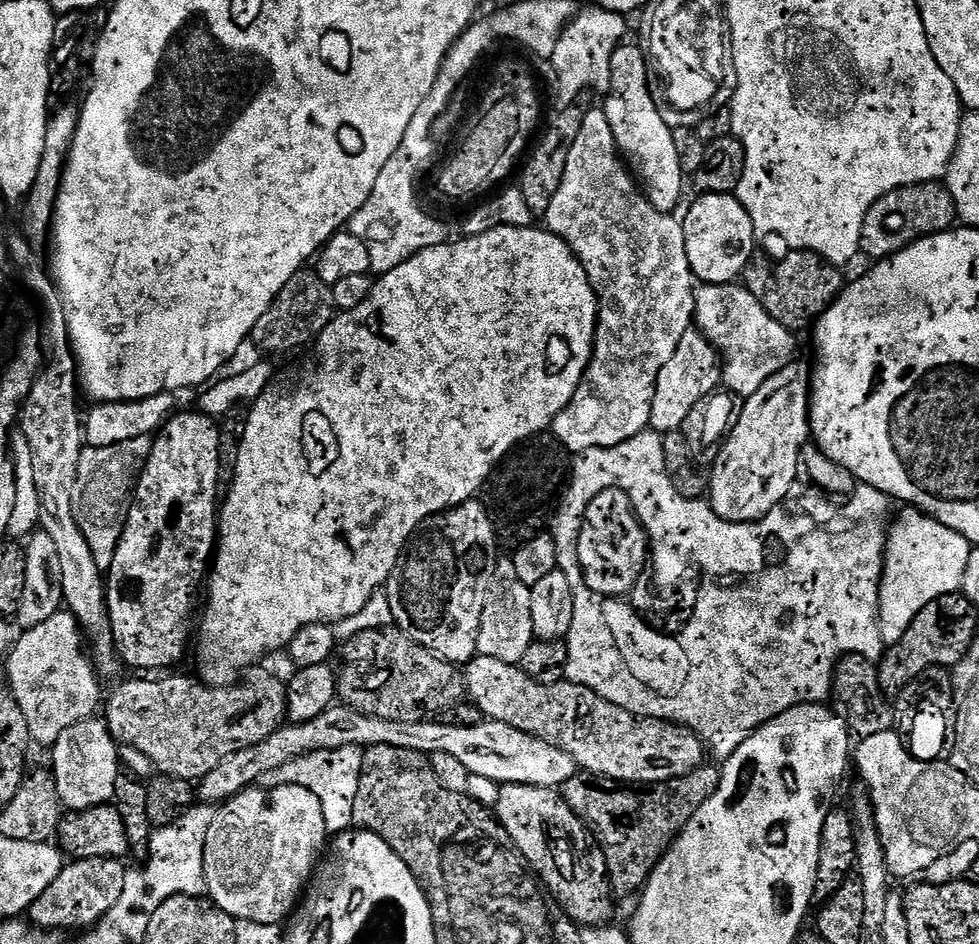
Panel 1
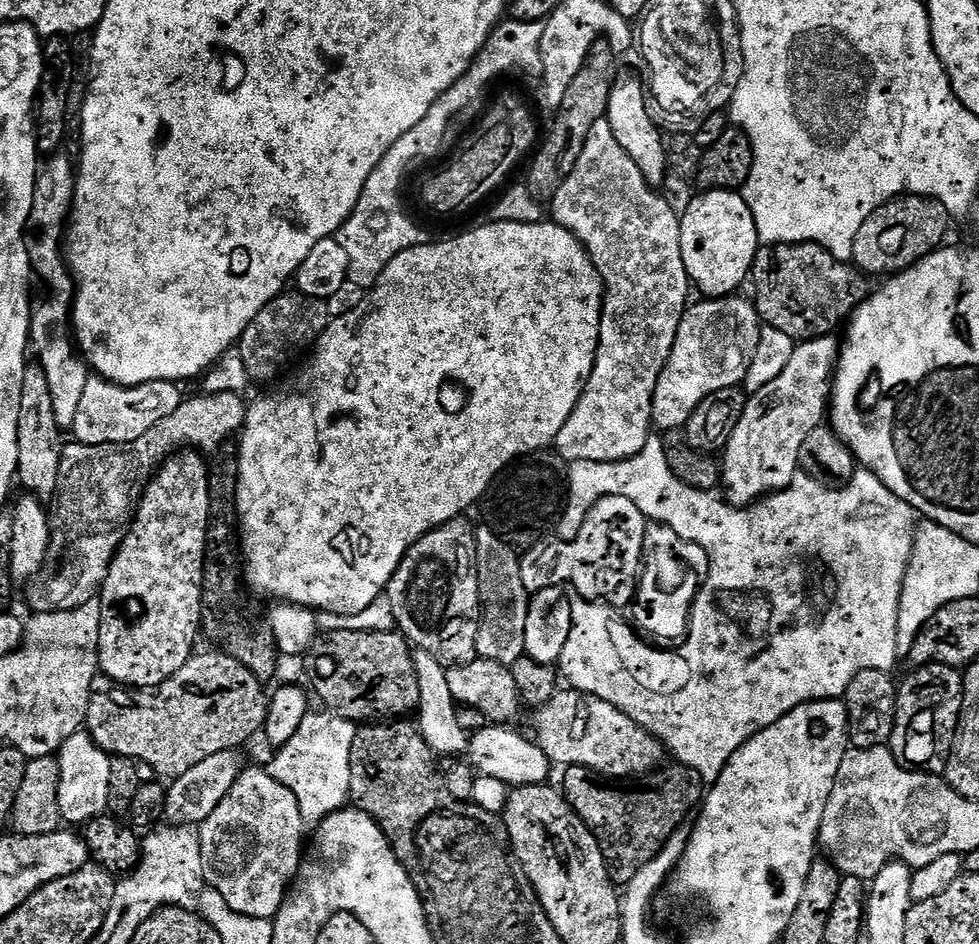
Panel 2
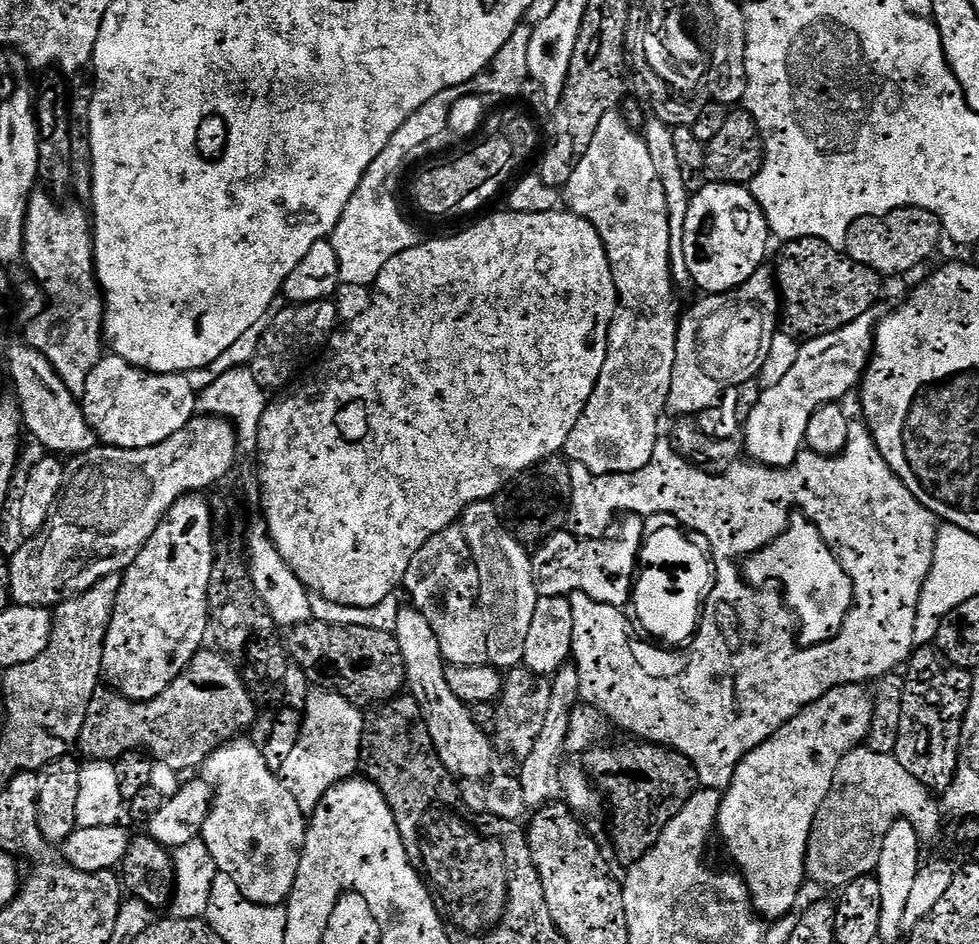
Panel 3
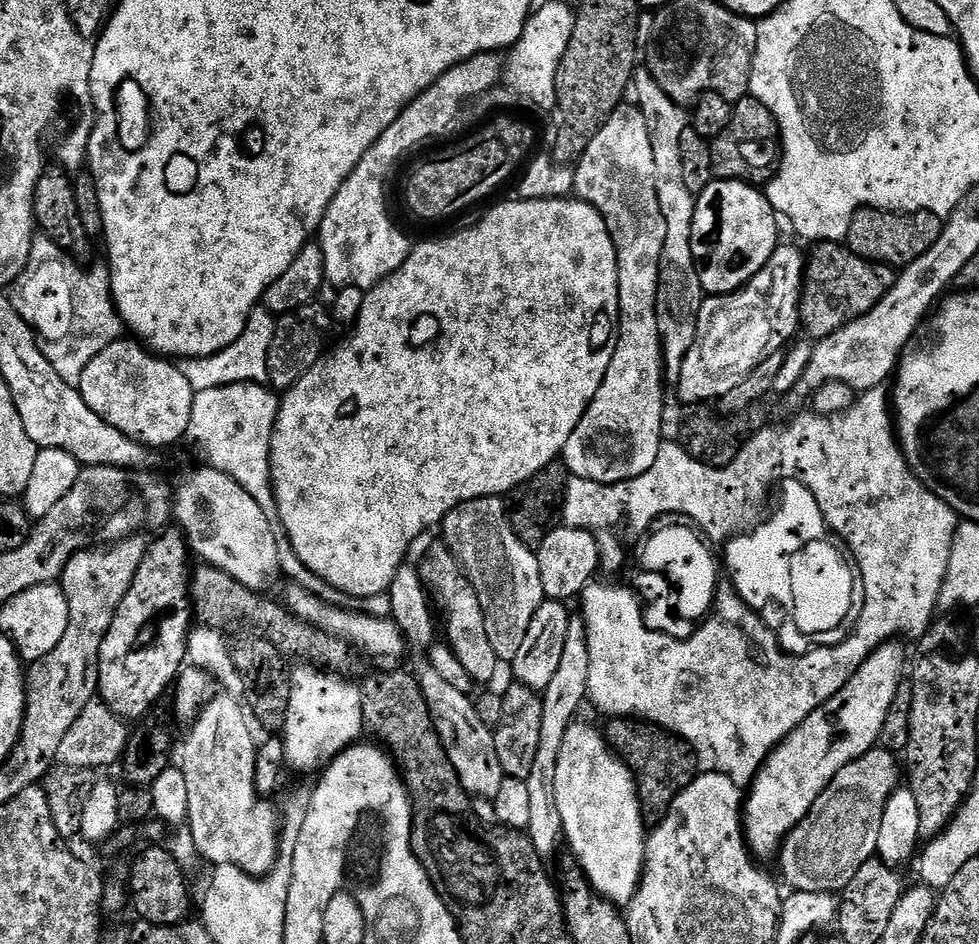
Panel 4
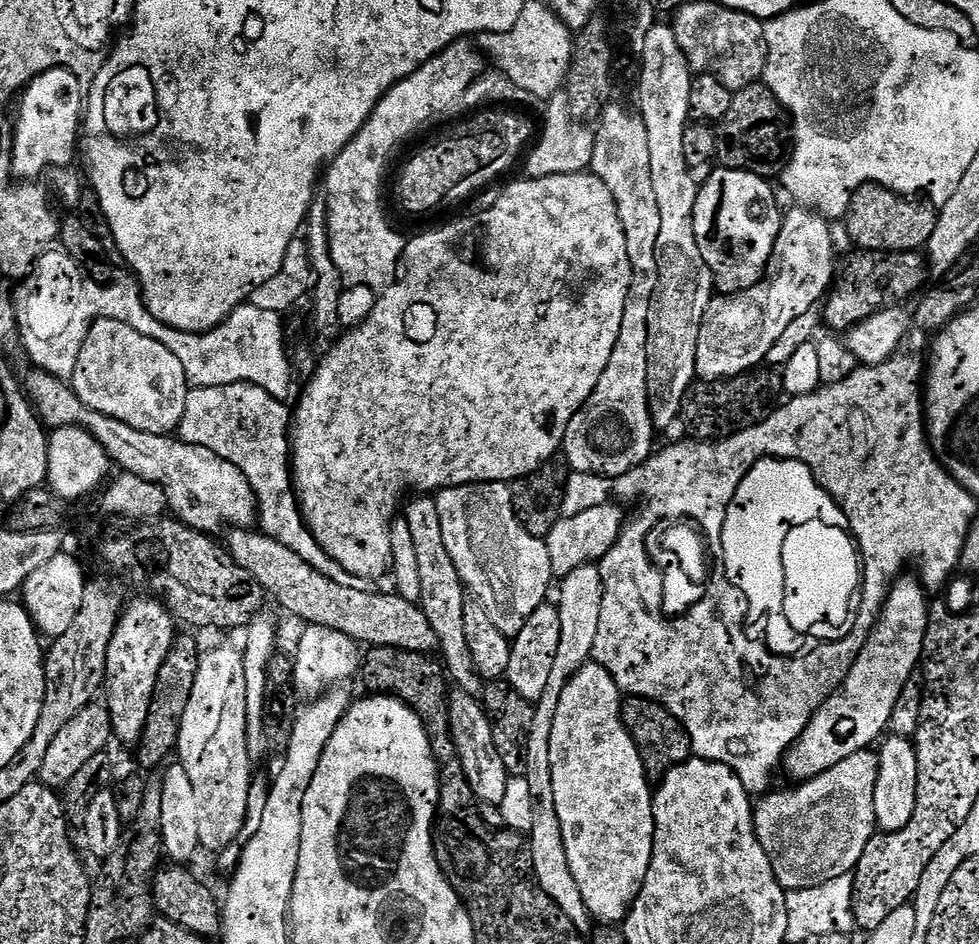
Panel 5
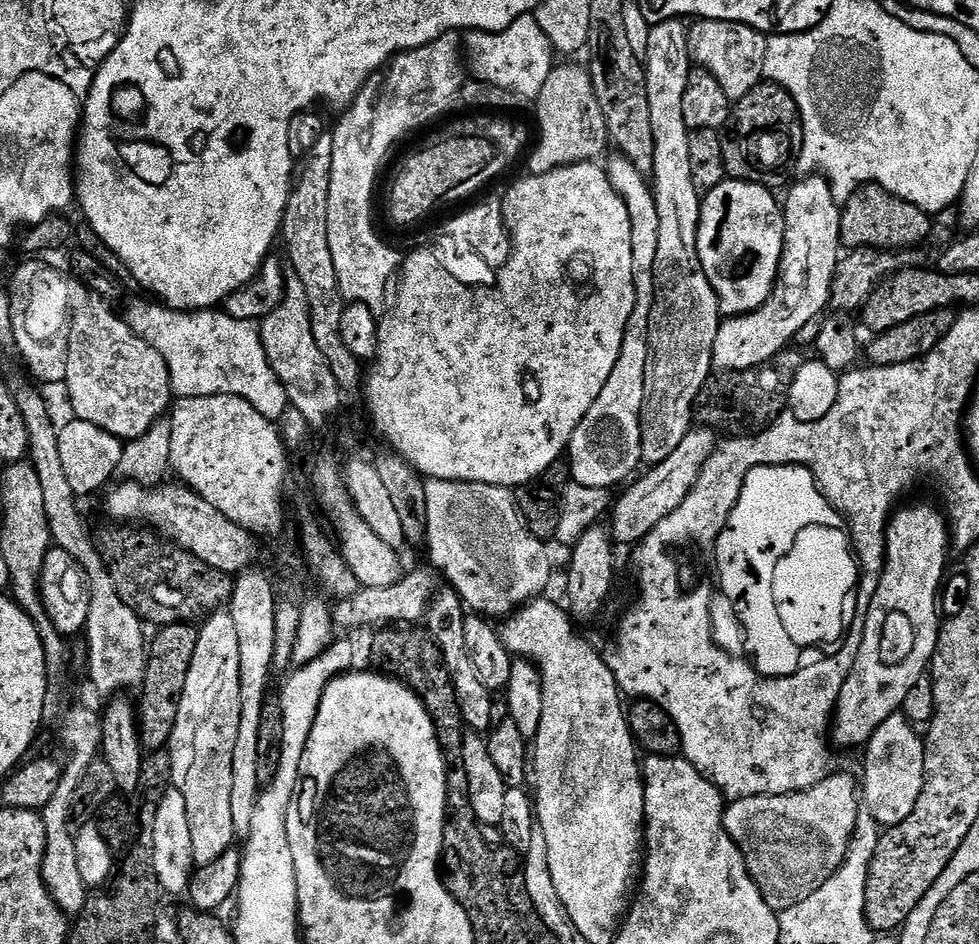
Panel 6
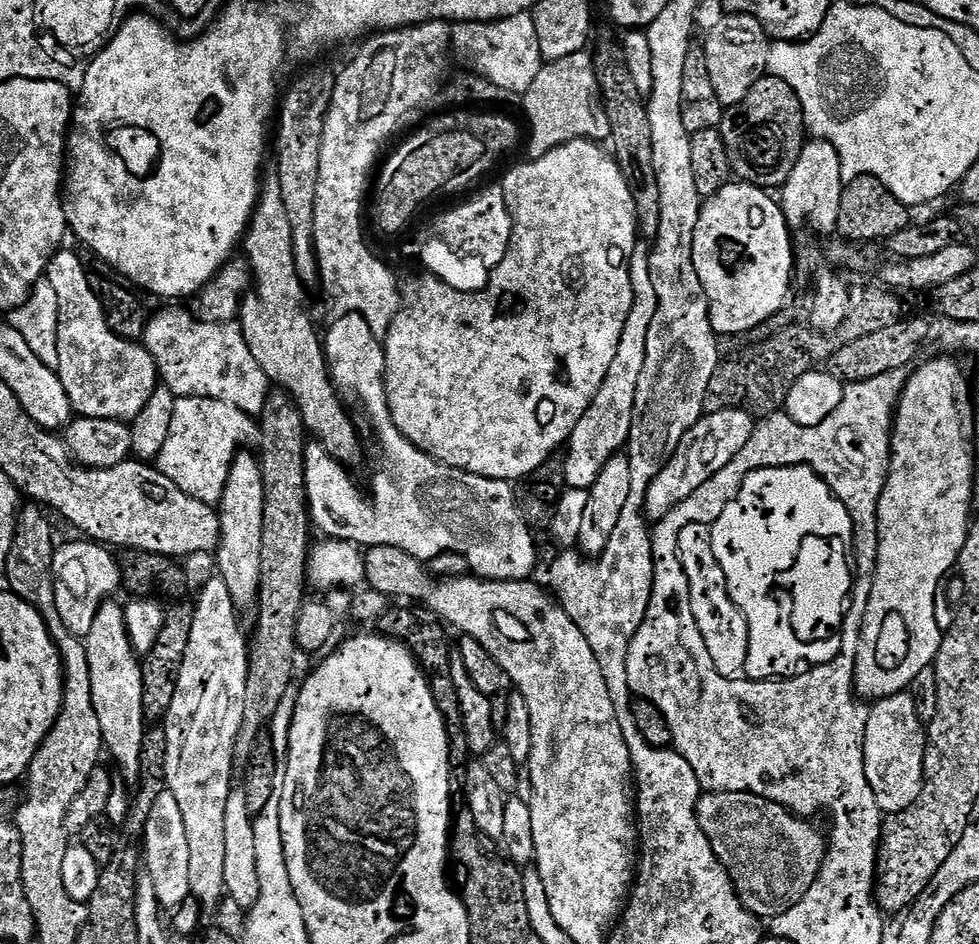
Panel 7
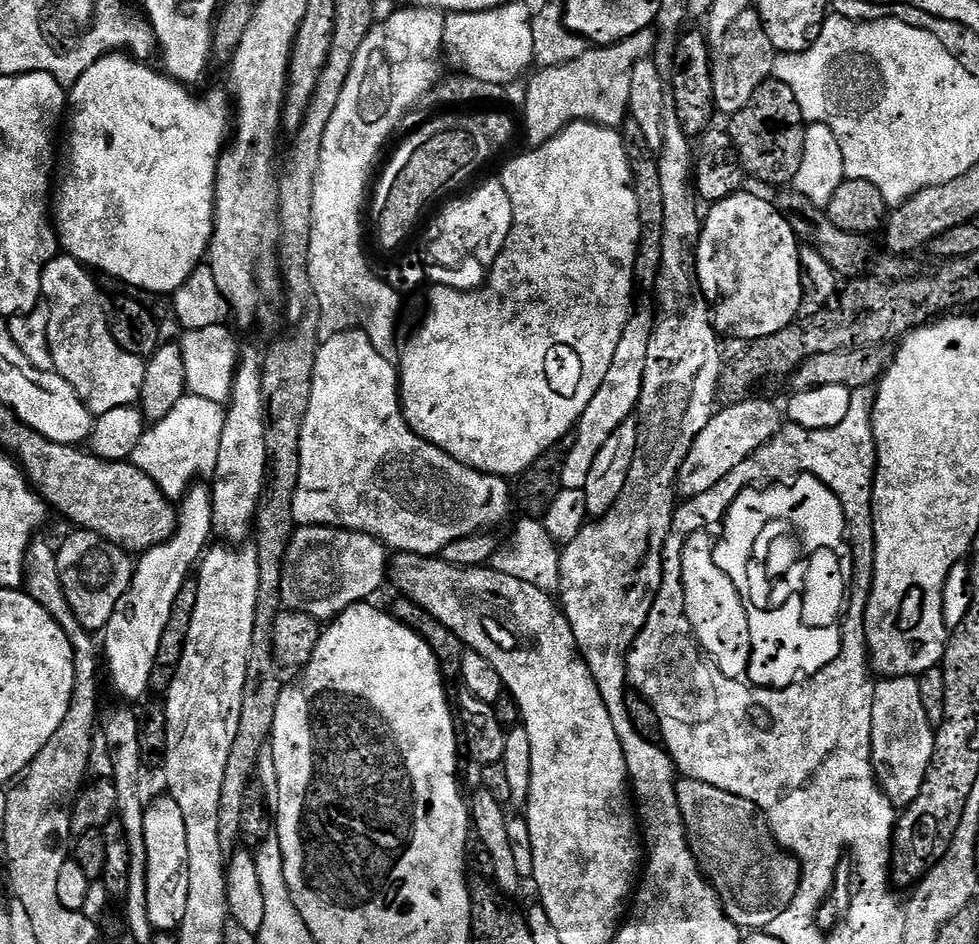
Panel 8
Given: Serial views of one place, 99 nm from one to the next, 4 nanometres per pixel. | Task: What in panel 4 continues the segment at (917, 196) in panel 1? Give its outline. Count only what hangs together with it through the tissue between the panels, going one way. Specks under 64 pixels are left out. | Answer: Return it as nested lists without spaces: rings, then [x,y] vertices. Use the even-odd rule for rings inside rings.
[[[860,208],[848,222],[846,247],[854,255],[877,266],[914,262],[940,237],[942,220],[930,212],[886,212],[882,208]]]

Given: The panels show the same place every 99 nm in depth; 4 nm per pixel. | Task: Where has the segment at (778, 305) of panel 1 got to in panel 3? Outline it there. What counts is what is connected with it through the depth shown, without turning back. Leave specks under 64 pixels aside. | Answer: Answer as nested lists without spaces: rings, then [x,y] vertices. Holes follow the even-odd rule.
[[[818,238],[790,240],[783,245],[776,260],[774,275],[782,301],[782,328],[795,338],[811,338],[830,334],[854,318],[862,318],[866,310],[877,307],[880,296],[880,273],[854,262],[848,253],[832,248]]]

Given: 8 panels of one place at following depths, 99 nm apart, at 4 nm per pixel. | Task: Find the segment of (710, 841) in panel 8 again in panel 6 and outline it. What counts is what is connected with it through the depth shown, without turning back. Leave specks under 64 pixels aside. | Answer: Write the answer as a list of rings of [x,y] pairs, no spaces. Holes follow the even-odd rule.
[[[829,775],[828,779],[797,795],[791,801],[793,804],[788,817],[784,817],[786,800],[783,796],[741,796],[733,799],[724,809],[724,829],[738,846],[762,898],[766,898],[777,914],[802,903],[844,865],[848,847],[856,834],[856,824],[862,815],[862,804],[858,799],[857,781],[855,784],[848,776],[836,775]]]

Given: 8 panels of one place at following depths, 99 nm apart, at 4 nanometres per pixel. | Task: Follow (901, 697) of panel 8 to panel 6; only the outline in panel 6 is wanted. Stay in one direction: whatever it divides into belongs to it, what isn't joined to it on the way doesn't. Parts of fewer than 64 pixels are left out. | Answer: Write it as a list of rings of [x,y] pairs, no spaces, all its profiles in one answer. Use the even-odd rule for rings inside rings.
[[[897,714],[886,718],[878,730],[868,739],[864,752],[864,784],[862,780],[862,804],[867,815],[874,817],[877,824],[885,829],[893,828],[894,825],[903,822],[914,810],[918,798],[922,794],[924,785],[924,743],[919,734],[908,725],[908,720],[904,714]]]

